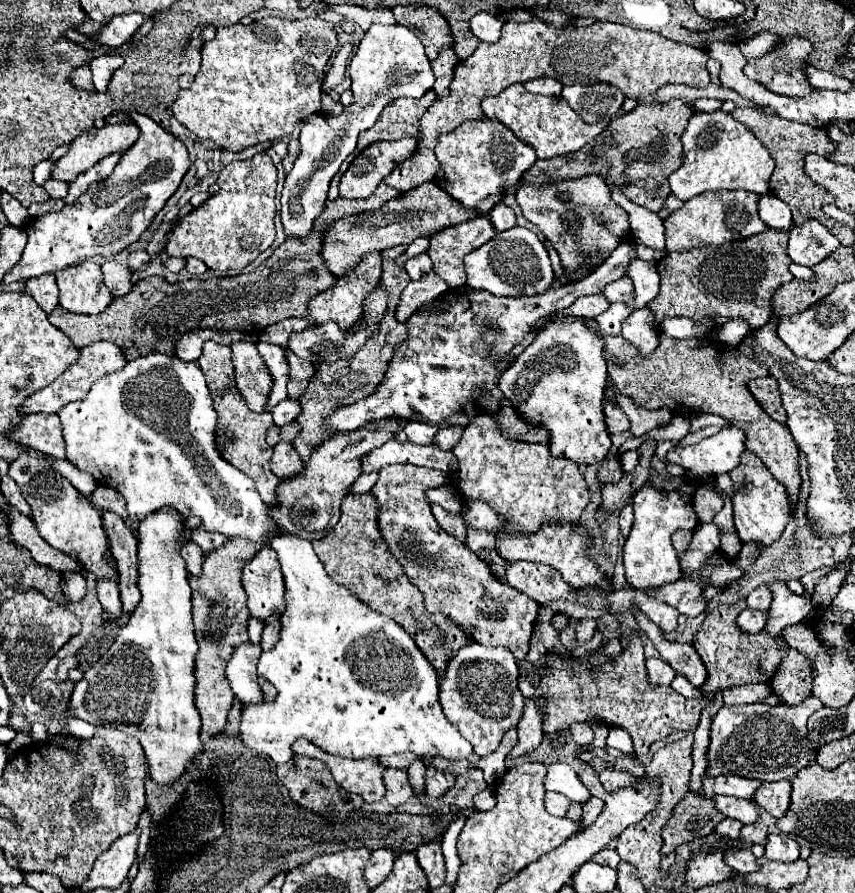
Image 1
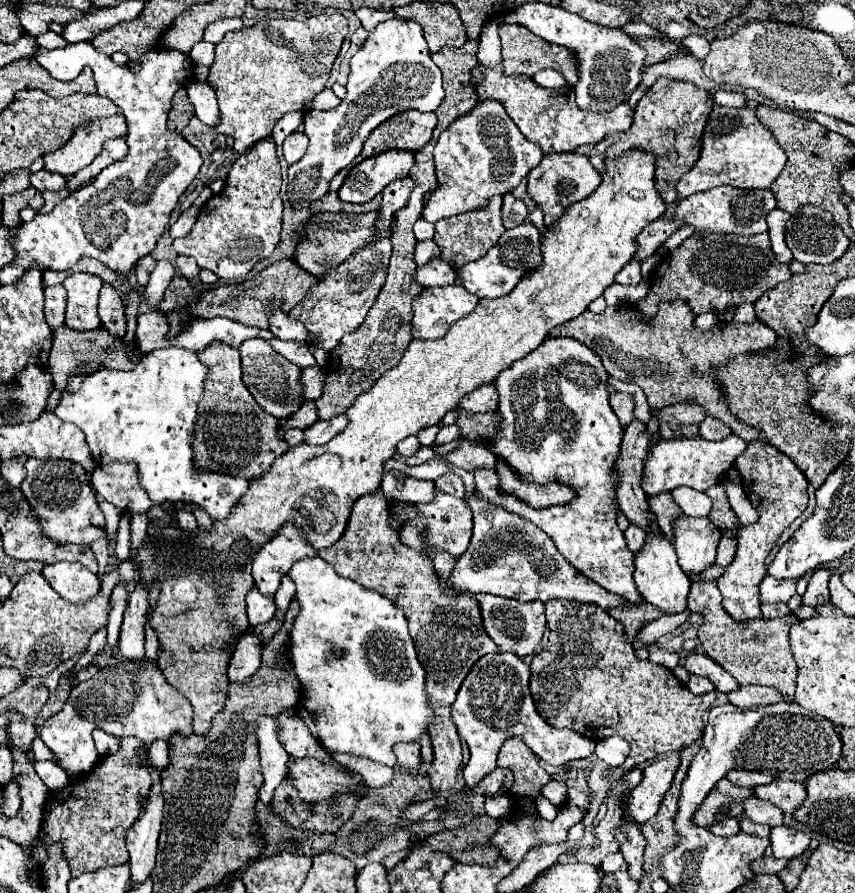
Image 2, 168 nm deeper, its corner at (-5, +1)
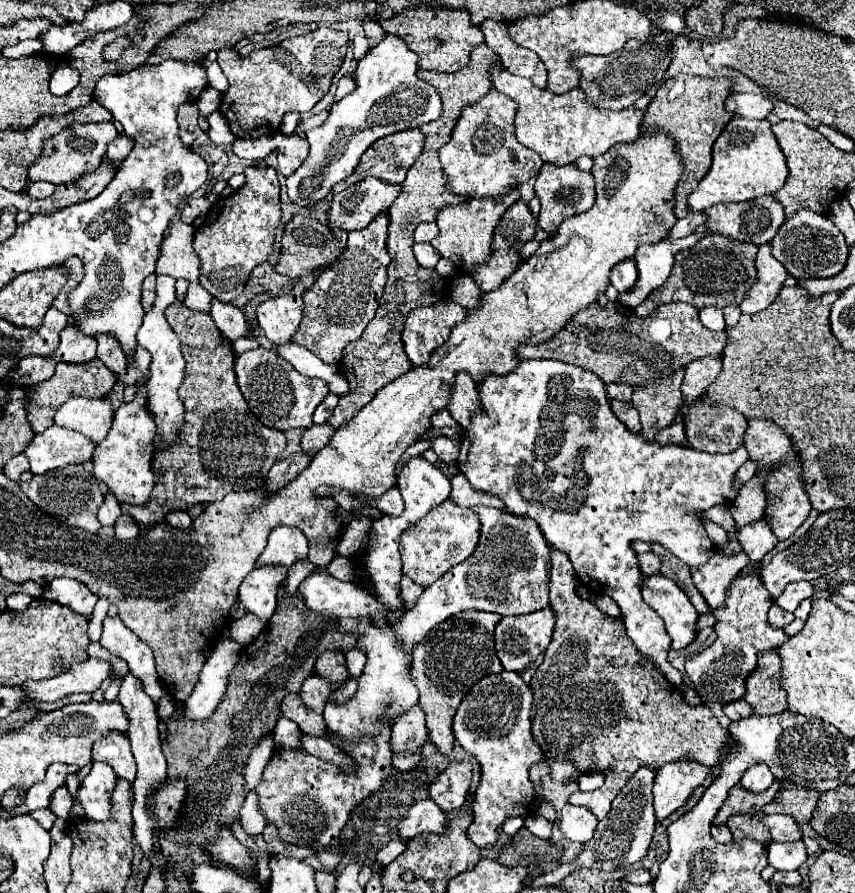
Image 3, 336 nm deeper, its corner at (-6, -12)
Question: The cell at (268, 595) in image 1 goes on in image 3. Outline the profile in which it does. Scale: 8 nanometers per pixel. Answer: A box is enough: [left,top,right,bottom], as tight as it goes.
[257,527,309,567]

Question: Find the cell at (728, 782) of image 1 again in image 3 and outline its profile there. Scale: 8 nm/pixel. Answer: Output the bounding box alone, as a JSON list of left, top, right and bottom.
[741,761,775,793]

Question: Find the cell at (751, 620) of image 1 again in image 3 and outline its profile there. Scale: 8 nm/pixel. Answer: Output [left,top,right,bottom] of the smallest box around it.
[769,605,795,627]

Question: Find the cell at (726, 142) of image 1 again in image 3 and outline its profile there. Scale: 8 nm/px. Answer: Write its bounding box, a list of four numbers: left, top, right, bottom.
[687,117,787,211]

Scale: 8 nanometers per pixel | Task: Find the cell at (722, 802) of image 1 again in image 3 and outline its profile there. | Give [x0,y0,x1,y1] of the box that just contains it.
[765,815,803,841]

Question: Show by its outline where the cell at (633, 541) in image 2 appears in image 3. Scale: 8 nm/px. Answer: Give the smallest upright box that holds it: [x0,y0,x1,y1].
[639,553,659,577]

